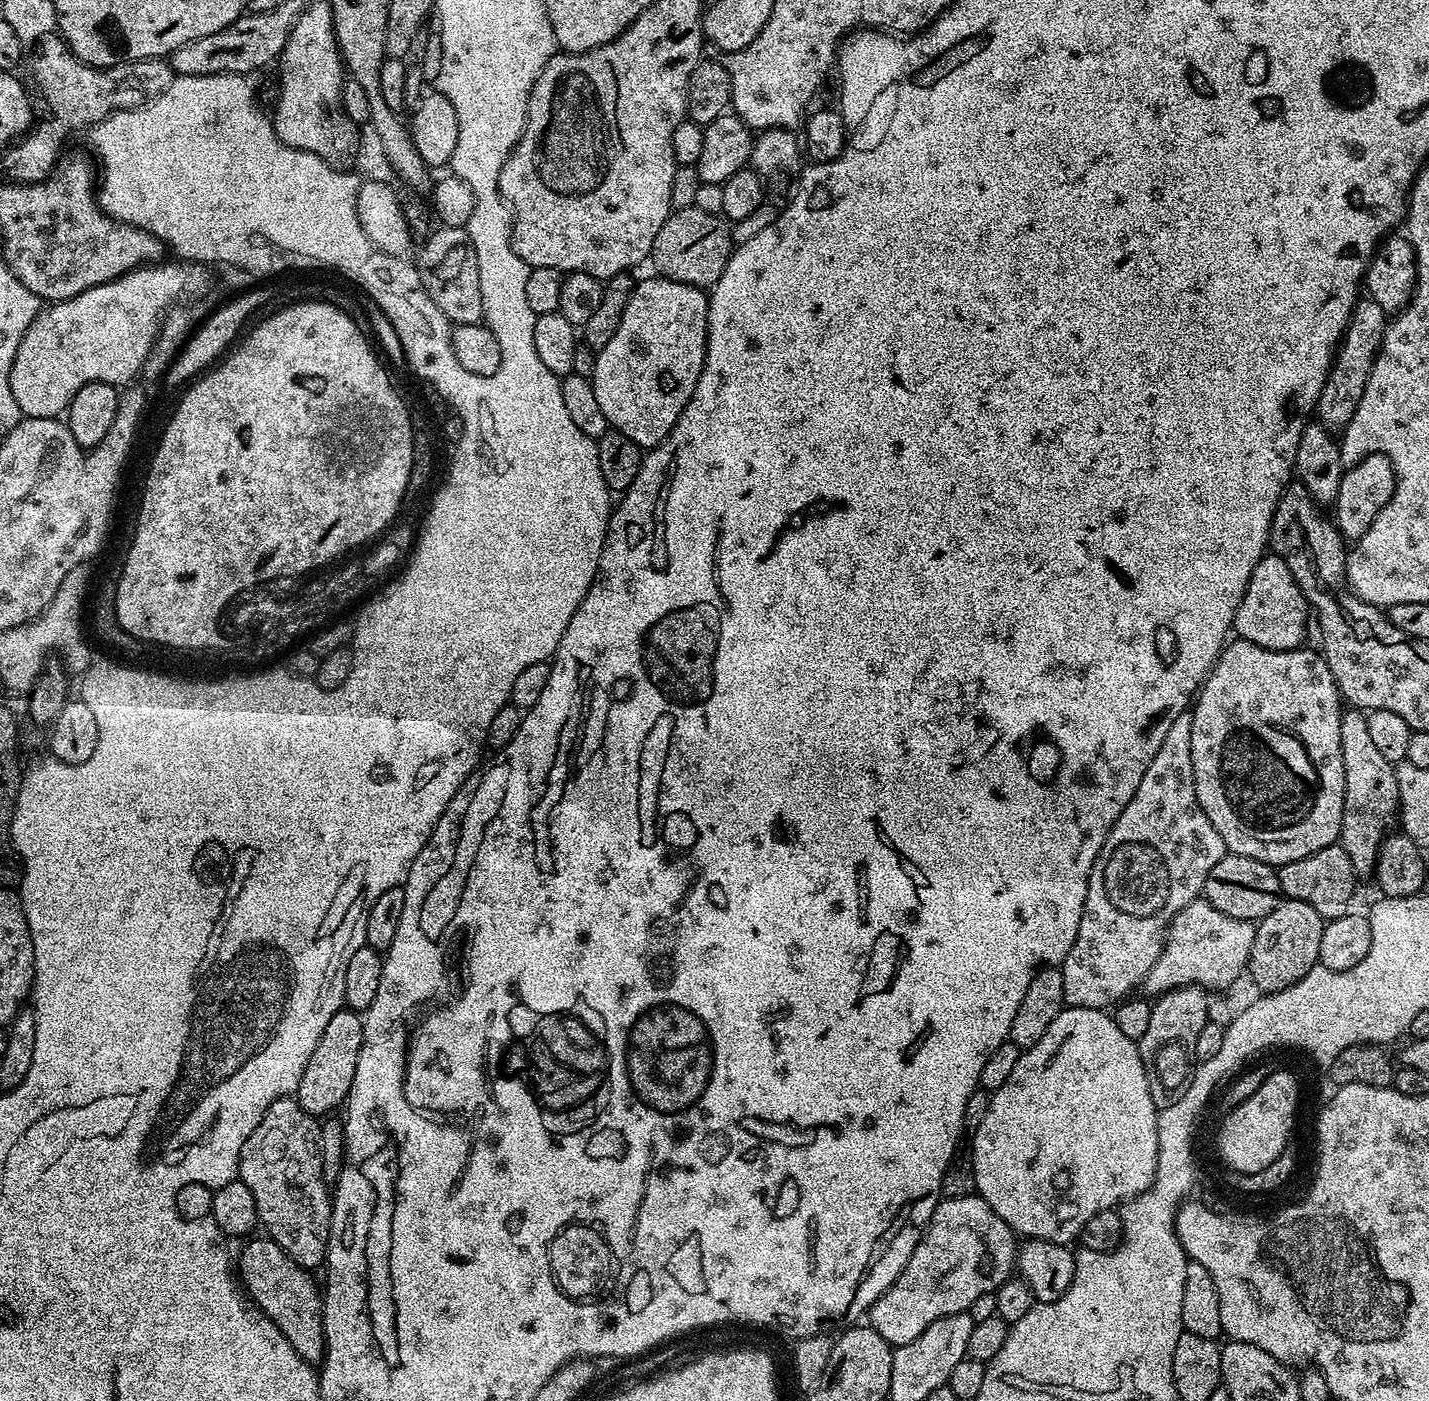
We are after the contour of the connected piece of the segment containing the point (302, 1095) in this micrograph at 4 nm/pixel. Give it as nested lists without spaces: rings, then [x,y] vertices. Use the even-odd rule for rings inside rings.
[[[341,1010],[326,1022],[326,1030],[322,1030],[322,1038],[318,1038],[318,1046],[314,1046],[314,1054],[310,1054],[310,1062],[306,1062],[306,1070],[302,1073],[302,1082],[298,1082],[298,1090],[294,1099],[317,1118],[327,1117],[343,1105],[350,1094],[350,1086],[354,1082],[354,1070],[358,1066],[358,1054],[362,1050],[364,1037],[364,1021],[361,1013]]]

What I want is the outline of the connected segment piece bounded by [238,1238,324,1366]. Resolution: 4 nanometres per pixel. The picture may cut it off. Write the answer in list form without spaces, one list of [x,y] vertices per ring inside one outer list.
[[[261,1238],[261,1240],[252,1240],[249,1239],[244,1249],[240,1252],[240,1272],[238,1268],[238,1276],[244,1279],[243,1287],[246,1289],[248,1287],[248,1292],[252,1295],[251,1303],[255,1305],[255,1307],[259,1308],[261,1312],[263,1312],[266,1318],[270,1318],[270,1322],[274,1322],[274,1326],[278,1326],[278,1330],[282,1330],[282,1334],[286,1338],[286,1342],[290,1342],[290,1346],[294,1346],[294,1350],[300,1357],[304,1359],[304,1361],[310,1365],[316,1366],[321,1363],[324,1359],[324,1298],[322,1295],[321,1285],[318,1283],[316,1285],[316,1280],[311,1271],[307,1268],[303,1268],[302,1266],[298,1266],[298,1262],[294,1262],[290,1257],[282,1250],[282,1246],[278,1246],[274,1241],[269,1240],[267,1238]]]

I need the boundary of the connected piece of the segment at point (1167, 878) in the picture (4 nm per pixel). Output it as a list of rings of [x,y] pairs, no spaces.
[[[1191,711],[1174,718],[1162,746],[1158,746],[1158,754],[1154,754],[1154,762],[1146,766],[1146,774],[1142,774],[1134,798],[1126,802],[1126,810],[1122,810],[1118,822],[1114,822],[1094,862],[1088,879],[1082,922],[1078,922],[1078,938],[1074,938],[1070,954],[1066,954],[1064,963],[1059,965],[1065,1005],[1108,1010],[1131,997],[1132,987],[1144,981],[1150,966],[1154,966],[1158,954],[1164,949],[1168,923],[1203,893],[1206,874],[1210,874],[1215,864],[1226,855],[1222,834],[1218,834],[1210,818],[1206,818],[1194,790],[1191,725]]]

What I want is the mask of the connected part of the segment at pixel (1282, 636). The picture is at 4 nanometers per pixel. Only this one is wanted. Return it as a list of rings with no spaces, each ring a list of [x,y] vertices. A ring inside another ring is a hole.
[[[1266,554],[1254,566],[1250,582],[1244,591],[1242,602],[1232,623],[1235,635],[1241,640],[1249,640],[1266,650],[1294,650],[1305,643],[1304,635],[1310,624],[1310,605],[1302,594],[1290,566],[1275,554]]]

